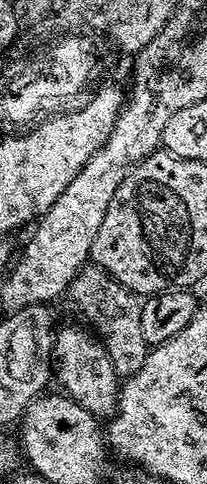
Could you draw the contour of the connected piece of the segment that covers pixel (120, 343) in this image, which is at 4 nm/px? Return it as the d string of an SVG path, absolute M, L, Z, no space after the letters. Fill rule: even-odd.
M85 265L74 277L74 281L68 286L67 298L72 298L72 303L89 319L91 330L95 332L101 343L103 343L106 353L110 353L110 361L114 365L114 373L121 379L129 379L146 361L150 350L146 337L142 337L142 309L140 308L141 296L135 295L126 285L114 281L110 273L106 273L101 267L95 265Z

